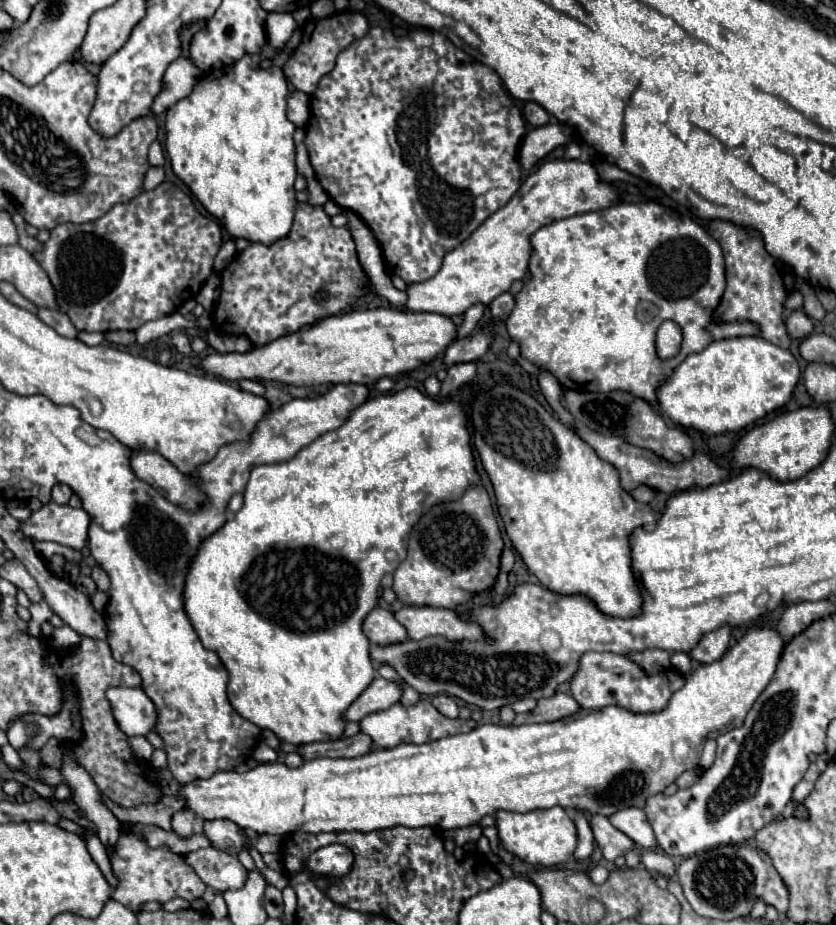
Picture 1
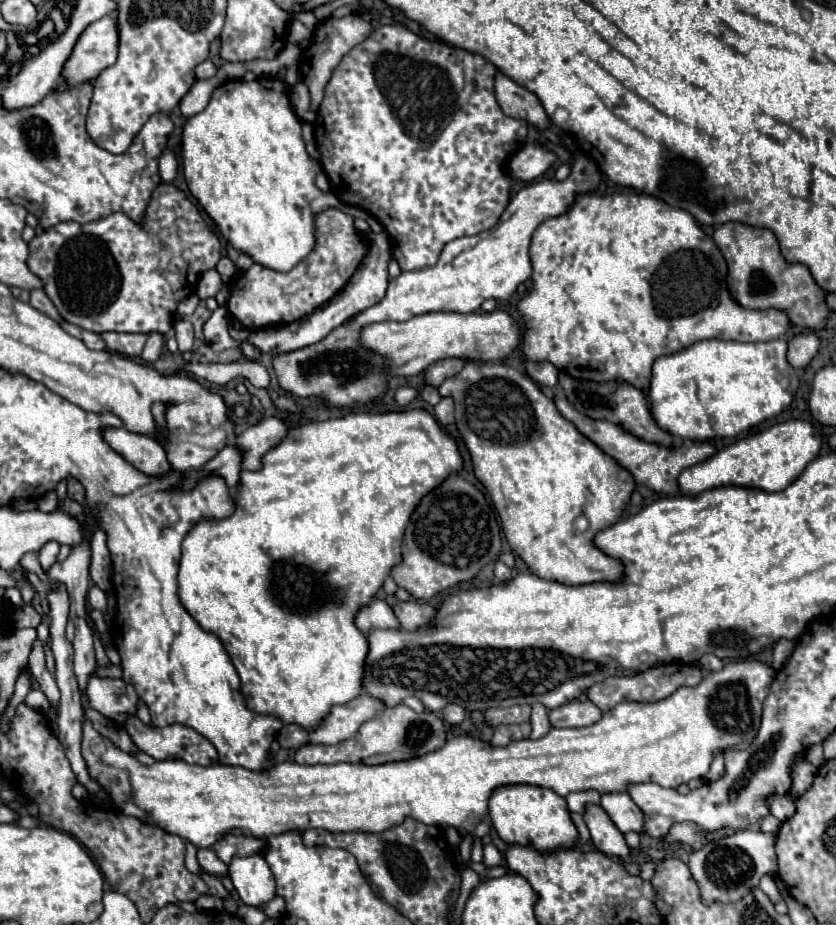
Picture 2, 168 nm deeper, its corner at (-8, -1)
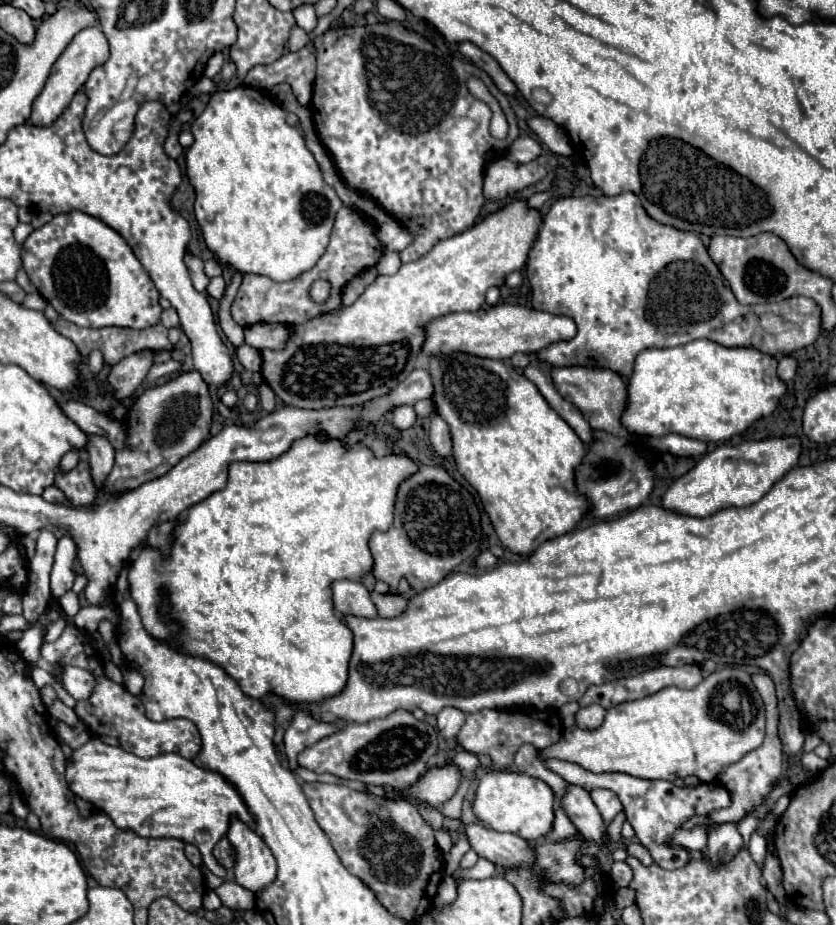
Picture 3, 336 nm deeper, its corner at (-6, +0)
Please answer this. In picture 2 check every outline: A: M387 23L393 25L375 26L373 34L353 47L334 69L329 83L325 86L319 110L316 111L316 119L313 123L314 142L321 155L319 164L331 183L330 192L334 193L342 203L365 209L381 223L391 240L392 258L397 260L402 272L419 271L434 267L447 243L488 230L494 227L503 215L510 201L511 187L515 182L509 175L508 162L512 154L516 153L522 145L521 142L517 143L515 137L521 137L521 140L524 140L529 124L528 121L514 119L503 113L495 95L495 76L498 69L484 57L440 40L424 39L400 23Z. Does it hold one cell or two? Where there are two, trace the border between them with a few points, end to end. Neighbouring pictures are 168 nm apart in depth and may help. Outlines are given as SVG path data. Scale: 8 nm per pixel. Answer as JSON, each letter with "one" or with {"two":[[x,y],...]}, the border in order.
{"A":"one"}

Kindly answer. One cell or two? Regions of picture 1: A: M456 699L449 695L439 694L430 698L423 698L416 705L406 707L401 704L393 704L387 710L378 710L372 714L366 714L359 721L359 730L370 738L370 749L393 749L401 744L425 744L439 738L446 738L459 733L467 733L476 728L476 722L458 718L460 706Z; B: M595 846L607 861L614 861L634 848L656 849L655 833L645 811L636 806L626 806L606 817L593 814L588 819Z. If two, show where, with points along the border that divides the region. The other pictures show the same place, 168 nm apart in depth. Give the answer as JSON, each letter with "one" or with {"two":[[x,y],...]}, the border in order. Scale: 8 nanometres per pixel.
{"A":{"two":[[429,698],[430,702],[446,717],[457,718]]},"B":{"two":[[608,817],[622,831],[636,846]]}}

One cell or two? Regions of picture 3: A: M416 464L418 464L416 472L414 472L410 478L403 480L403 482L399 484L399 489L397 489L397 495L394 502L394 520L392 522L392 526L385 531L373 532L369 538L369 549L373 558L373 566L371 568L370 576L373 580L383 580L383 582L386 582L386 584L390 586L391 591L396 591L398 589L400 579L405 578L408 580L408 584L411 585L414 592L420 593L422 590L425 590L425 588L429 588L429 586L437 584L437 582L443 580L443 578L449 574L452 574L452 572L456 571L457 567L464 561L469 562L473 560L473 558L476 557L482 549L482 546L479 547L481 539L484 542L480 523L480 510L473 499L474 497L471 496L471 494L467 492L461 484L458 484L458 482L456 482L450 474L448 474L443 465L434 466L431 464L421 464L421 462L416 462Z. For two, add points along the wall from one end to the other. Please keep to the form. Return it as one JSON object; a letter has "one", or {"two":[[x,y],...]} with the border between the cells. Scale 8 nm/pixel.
{"A":"one"}

